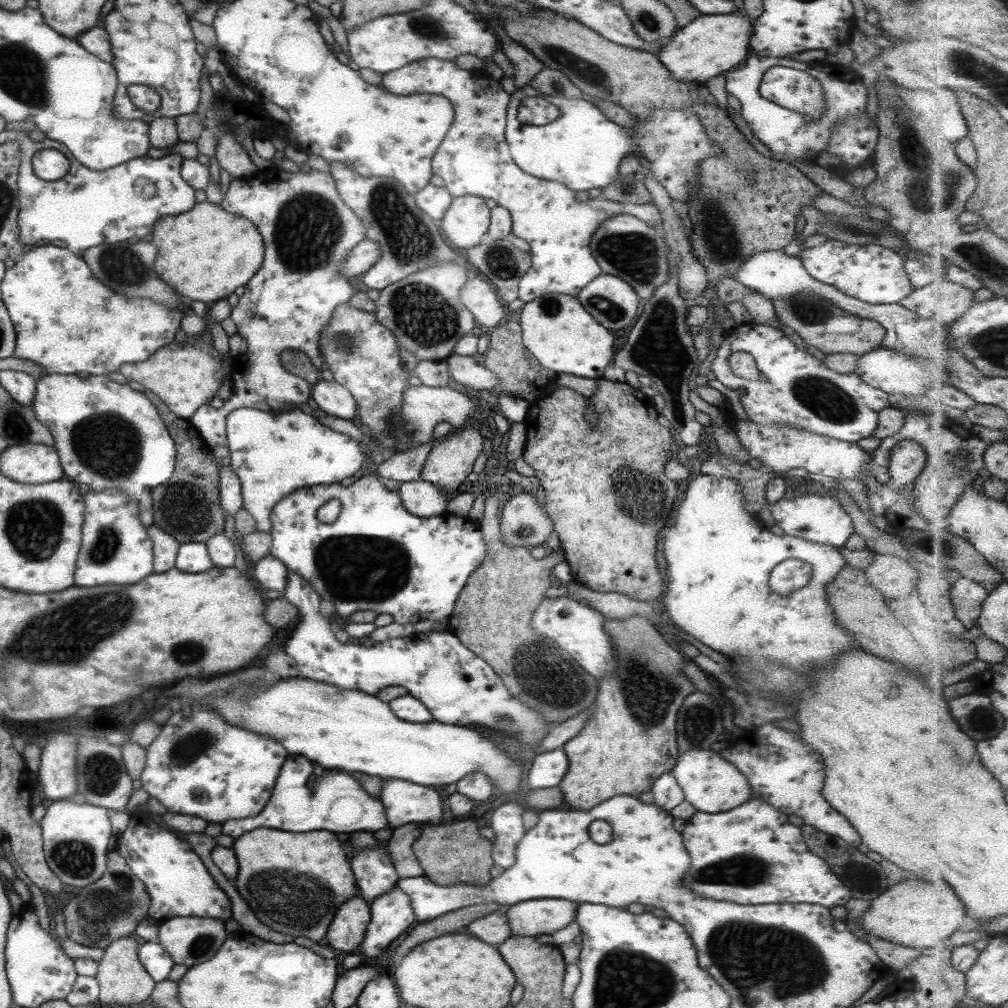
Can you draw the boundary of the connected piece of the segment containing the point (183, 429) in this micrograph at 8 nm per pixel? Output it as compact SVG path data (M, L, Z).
M145 392L149 403L156 408L159 418L163 421L169 436L173 439L175 469L166 481L167 484L153 489L153 525L159 526L165 534L173 536L177 542L201 542L223 531L225 522L221 500L219 500L218 464L213 460L210 448L203 442L199 432L183 420L175 416L155 396L154 392Z

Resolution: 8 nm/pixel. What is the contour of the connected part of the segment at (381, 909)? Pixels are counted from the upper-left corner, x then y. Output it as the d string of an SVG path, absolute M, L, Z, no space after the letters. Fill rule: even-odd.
M396 886L390 892L375 896L375 900L371 900L368 905L369 924L358 949L362 958L377 958L387 952L387 948L390 950L393 946L391 942L417 921L409 897Z

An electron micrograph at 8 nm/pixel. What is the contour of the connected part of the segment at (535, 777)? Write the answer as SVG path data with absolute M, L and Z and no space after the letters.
M557 748L534 756L531 766L525 771L524 776L527 778L524 778L524 784L533 789L558 786L559 780L563 778L563 772L567 772L567 758L563 750Z

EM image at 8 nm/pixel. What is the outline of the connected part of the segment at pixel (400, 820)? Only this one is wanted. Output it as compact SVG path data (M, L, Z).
M387 780L379 798L385 806L389 827L411 822L441 825L442 802L433 788L423 788L405 780Z

